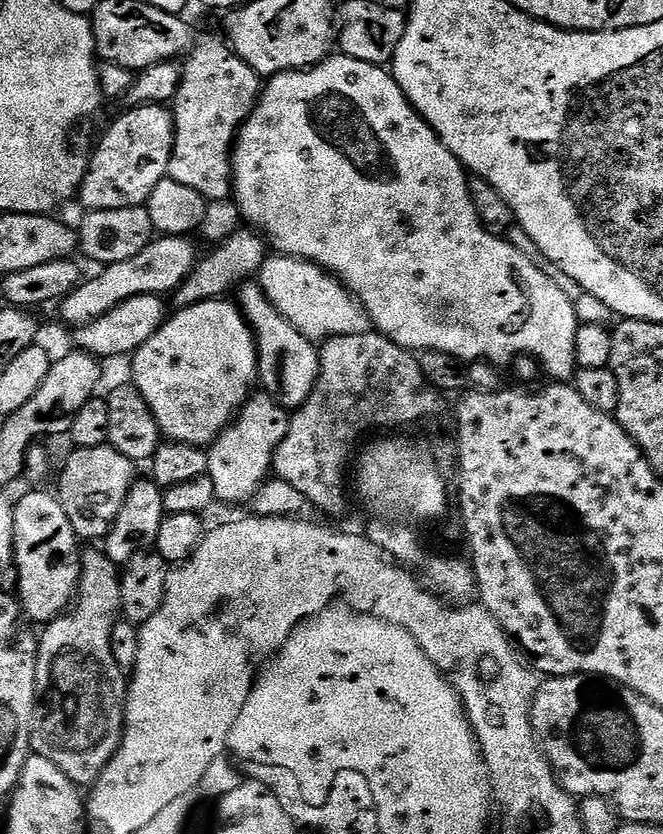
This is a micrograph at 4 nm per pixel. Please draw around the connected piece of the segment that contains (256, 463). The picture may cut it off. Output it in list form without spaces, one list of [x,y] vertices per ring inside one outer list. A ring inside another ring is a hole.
[[[253,394],[240,409],[235,420],[221,432],[207,449],[208,476],[214,482],[217,501],[247,505],[272,472],[272,459],[286,438],[289,409],[283,408],[273,396]]]

